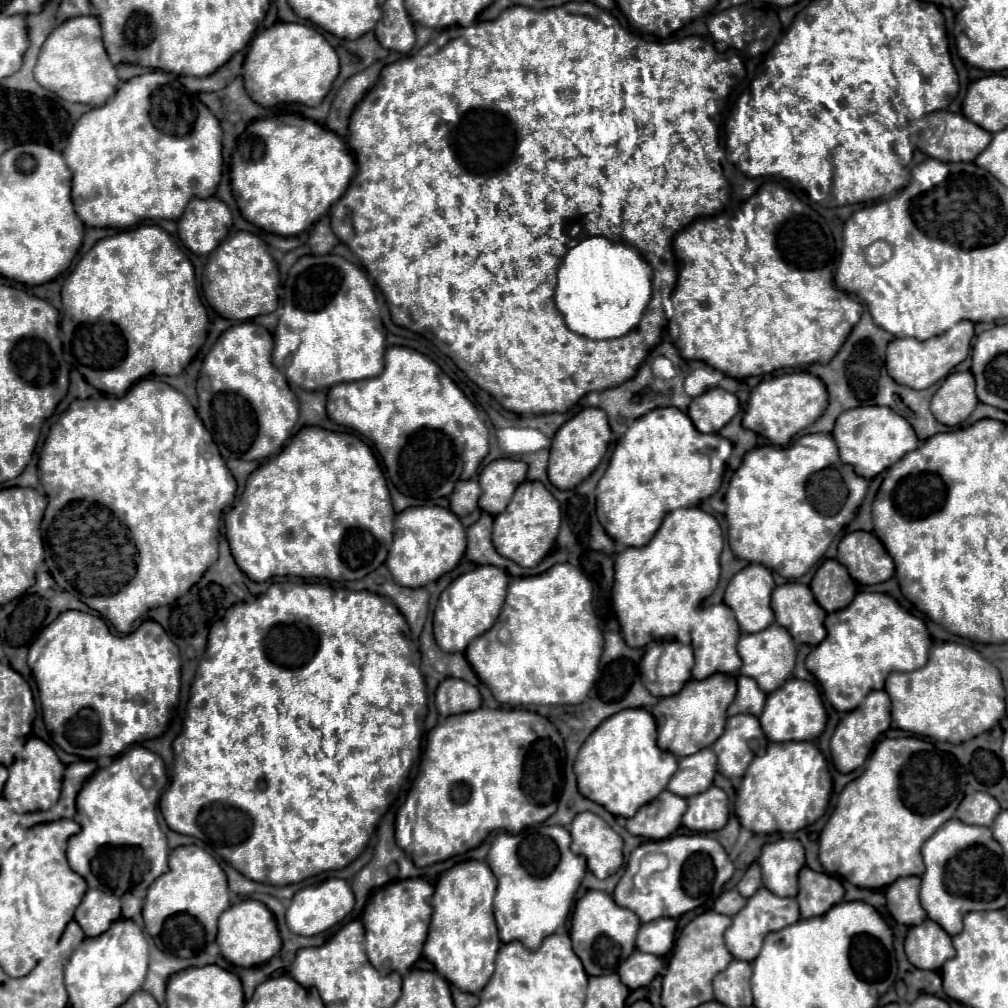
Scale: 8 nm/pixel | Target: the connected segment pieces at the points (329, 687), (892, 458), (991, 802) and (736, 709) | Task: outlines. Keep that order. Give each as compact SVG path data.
M281 582L271 584L265 594L251 602L233 604L209 630L207 648L191 684L191 698L187 704L183 729L173 742L173 778L159 802L167 826L179 834L195 836L207 842L233 868L255 882L285 886L351 864L367 846L379 818L395 802L399 791L406 790L410 768L421 754L427 694L418 664L420 653L412 641L405 616L397 610L397 606L367 590L355 592L347 588L331 588L325 584Z
M857 406L853 410L845 410L835 422L833 438L839 446L841 460L851 464L855 472L867 480L875 478L879 472L919 446L919 438L911 424L887 406Z
M973 792L965 796L955 812L955 816L965 824L991 826L993 818L1001 812L999 802L987 792Z
M739 676L737 678L737 696L733 700L733 704L729 706L727 714L735 716L735 714L753 714L759 716L763 710L767 694L757 686L757 682L753 682L753 678L747 676Z

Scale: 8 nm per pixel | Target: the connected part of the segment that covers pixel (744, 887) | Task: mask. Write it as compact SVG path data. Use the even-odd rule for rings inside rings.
M753 862L753 864L747 868L747 872L743 874L741 882L737 884L737 890L739 890L741 896L749 898L749 896L753 896L759 888L761 888L761 868L759 868L757 862Z

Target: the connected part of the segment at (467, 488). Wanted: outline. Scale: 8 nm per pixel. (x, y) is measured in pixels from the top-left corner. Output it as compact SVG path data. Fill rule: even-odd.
M475 478L461 480L461 482L457 482L457 486L455 486L455 490L453 490L451 498L449 498L451 510L457 516L467 516L477 508L479 496L481 496L481 486L479 486L479 482Z

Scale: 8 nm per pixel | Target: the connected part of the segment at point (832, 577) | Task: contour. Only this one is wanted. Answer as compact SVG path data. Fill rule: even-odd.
M825 560L811 580L811 590L825 612L835 612L853 600L857 582L837 560Z

